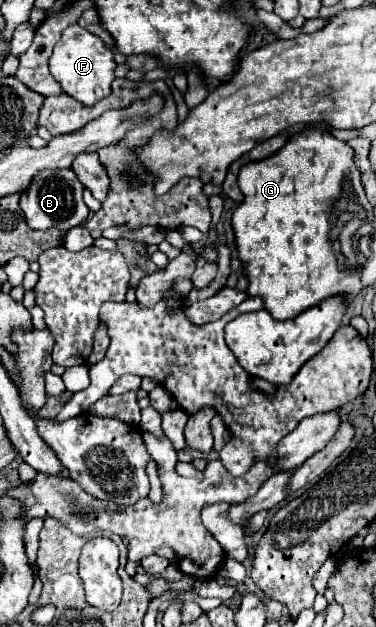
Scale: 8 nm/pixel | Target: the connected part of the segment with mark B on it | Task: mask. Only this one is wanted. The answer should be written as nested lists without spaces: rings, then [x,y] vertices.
[[[42,170],[34,176],[30,182],[28,190],[22,192],[20,198],[20,208],[24,210],[26,224],[34,230],[48,230],[48,228],[58,228],[60,232],[68,232],[74,226],[80,226],[88,218],[88,206],[82,200],[84,186],[78,182],[74,170]]]

